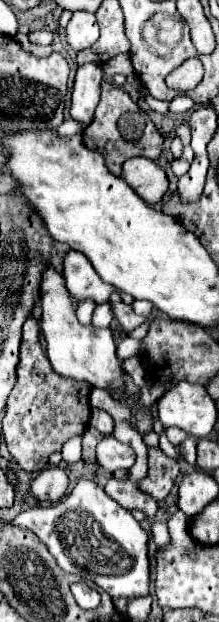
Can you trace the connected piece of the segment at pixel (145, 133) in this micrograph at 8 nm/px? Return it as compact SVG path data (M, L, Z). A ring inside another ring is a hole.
M103 82L101 84L101 102L95 110L95 116L91 124L83 130L83 142L87 148L99 150L105 156L107 168L119 176L121 164L135 156L145 156L151 160L157 160L161 156L161 144L163 136L155 128L155 124L149 120L149 116L129 98L125 90L121 90L115 84Z

